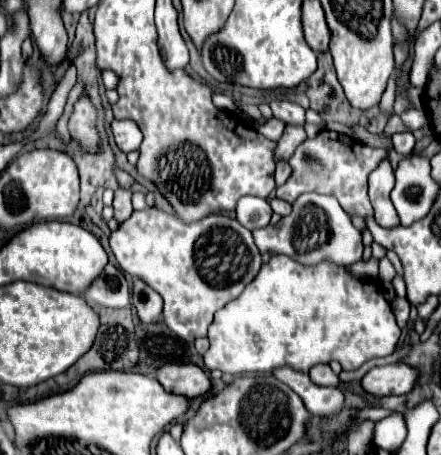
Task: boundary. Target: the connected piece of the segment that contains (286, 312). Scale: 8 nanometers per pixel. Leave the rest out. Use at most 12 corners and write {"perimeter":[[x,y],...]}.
{"perimeter":[[286,255],[208,329],[206,369],[344,371],[394,353],[376,279]]}

